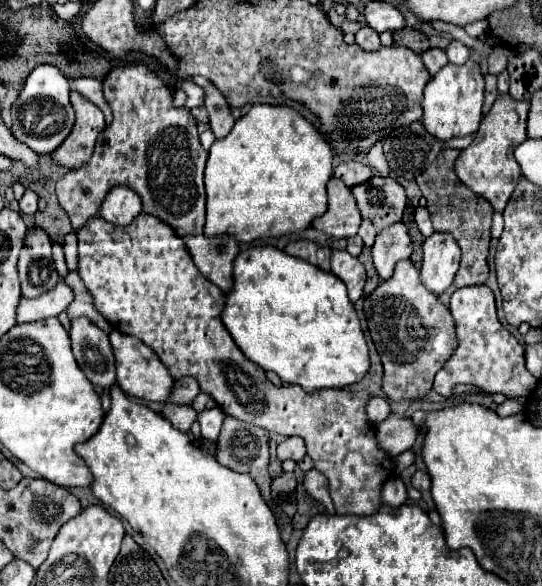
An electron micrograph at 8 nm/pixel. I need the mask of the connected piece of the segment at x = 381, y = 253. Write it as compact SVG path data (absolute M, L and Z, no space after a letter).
M396 222L376 234L372 246L372 258L380 278L392 276L396 262L410 258L410 254L412 254L412 240L408 236L404 222Z

